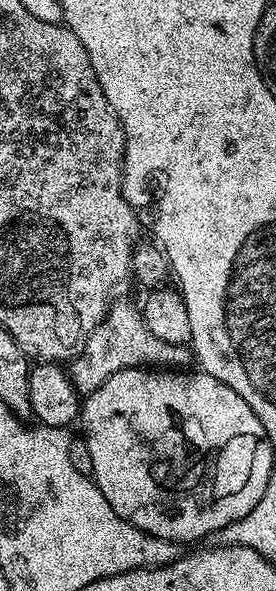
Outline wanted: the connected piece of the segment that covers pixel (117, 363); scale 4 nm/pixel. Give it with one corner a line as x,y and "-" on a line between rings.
116,302
108,309
104,321
84,341
82,350
77,351
72,357
66,371
76,391
87,394
98,390
98,386
102,386
106,378
122,370
149,366
159,366
164,370
184,370
193,363
193,360
194,353
188,344
171,344
162,342
162,338
154,338
154,334
146,330
141,309
137,305
135,308
132,304

